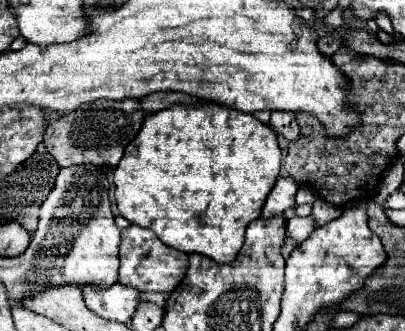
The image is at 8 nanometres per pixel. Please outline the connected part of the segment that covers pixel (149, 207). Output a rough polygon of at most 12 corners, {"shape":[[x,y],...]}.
{"shape":[[226,106],[144,120],[118,212],[228,264],[280,176],[276,132]]}

